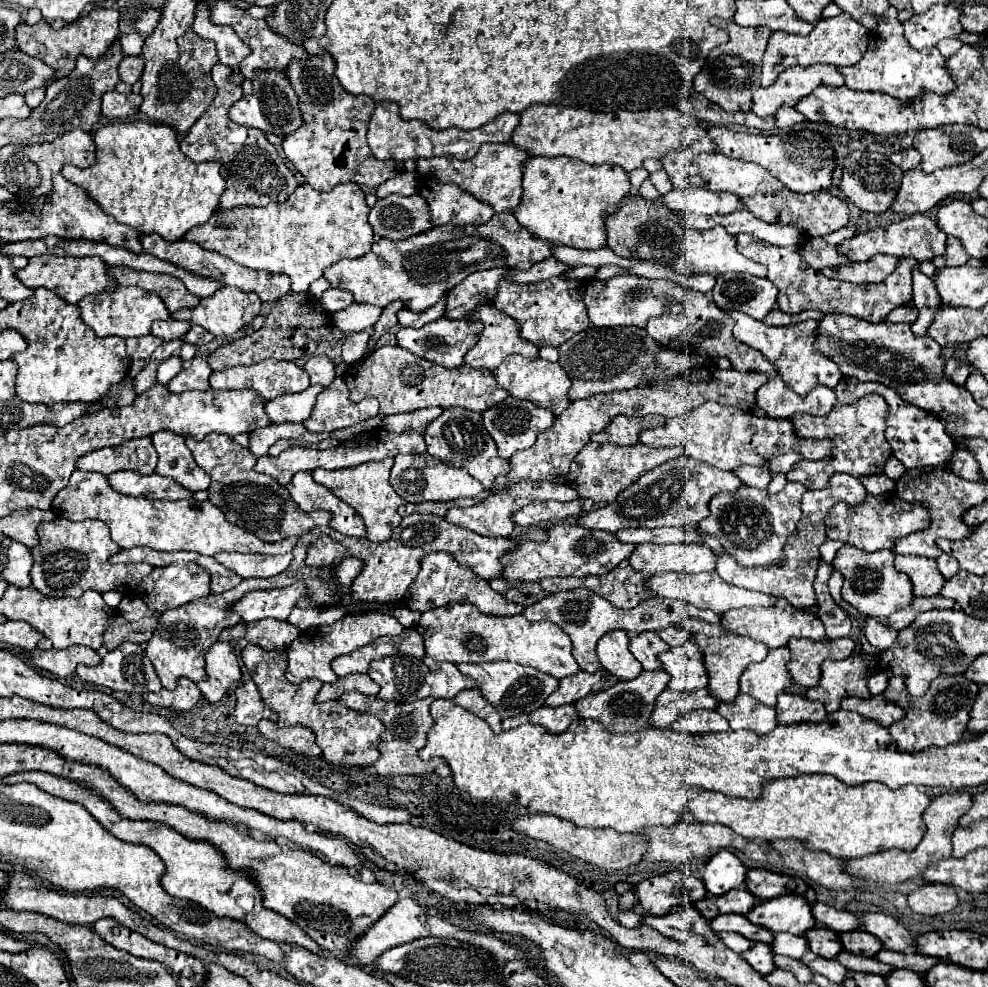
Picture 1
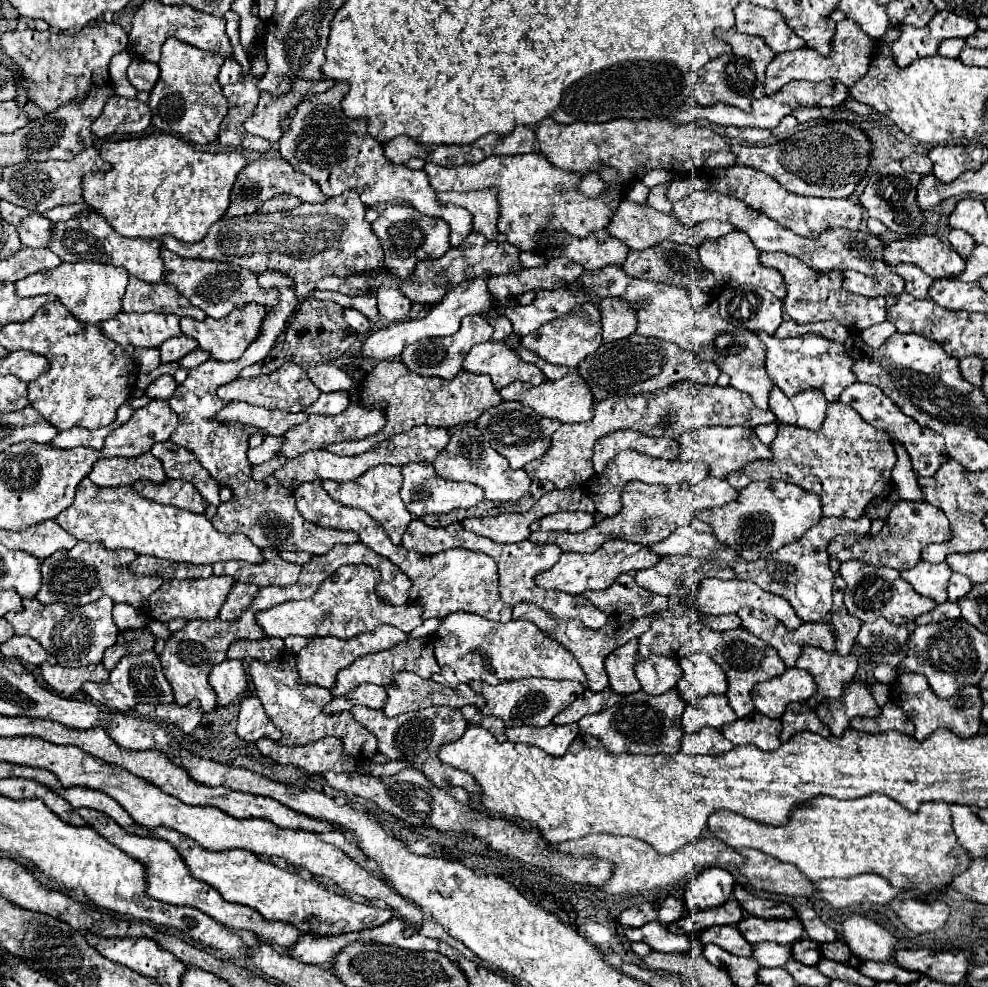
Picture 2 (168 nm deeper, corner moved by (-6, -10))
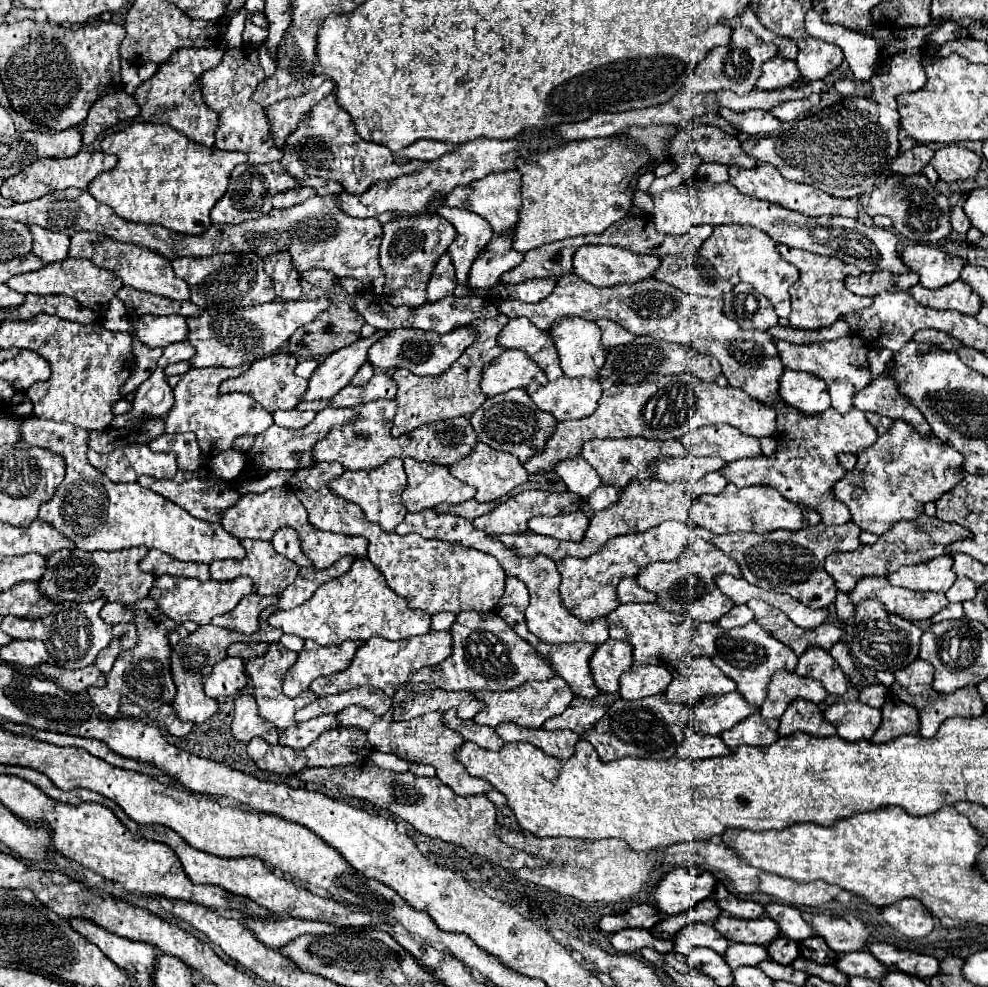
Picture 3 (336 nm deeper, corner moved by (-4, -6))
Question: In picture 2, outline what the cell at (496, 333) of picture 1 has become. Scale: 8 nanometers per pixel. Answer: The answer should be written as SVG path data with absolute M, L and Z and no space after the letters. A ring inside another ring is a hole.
M487 341L475 345L465 357L463 369L489 375L495 389L501 389L513 381L525 381L531 385L545 381L541 369L531 363L523 363L519 353L507 341Z

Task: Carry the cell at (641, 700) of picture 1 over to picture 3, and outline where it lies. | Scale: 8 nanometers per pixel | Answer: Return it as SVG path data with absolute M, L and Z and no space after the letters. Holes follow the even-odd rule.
M665 695L643 697L637 701L615 701L601 721L593 727L593 731L585 733L585 739L595 745L599 759L603 763L617 761L623 757L637 757L637 759L671 759L677 753L677 747L683 741L683 729L689 723L689 717L681 717L683 707L677 703L669 703Z

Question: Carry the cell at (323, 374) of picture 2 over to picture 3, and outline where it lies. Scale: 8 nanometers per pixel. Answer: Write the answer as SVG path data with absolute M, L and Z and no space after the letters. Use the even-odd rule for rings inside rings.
M307 359L307 361L301 361L301 363L297 365L295 373L297 373L299 377L303 377L303 379L309 379L315 369L317 369L317 361L315 361L315 359Z

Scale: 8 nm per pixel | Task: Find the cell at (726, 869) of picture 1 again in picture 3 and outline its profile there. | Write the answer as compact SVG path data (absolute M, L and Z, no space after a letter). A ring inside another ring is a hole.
M677 867L653 887L653 905L663 915L677 915L713 895L715 877L705 869Z

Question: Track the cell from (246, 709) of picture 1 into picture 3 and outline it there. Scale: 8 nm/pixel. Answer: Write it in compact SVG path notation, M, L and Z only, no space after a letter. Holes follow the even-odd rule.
M239 695L235 699L235 709L233 709L233 721L231 721L231 733L237 741L249 743L253 737L261 737L271 745L277 745L279 735L277 727L267 723L265 719L259 717L257 713L257 703L251 695Z

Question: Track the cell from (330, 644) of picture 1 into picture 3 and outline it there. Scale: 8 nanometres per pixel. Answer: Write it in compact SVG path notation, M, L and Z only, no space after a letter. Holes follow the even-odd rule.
M307 639L295 665L287 671L283 679L283 693L287 697L295 697L305 691L313 679L345 671L359 645L361 643L357 641L345 641L343 645L323 647Z

